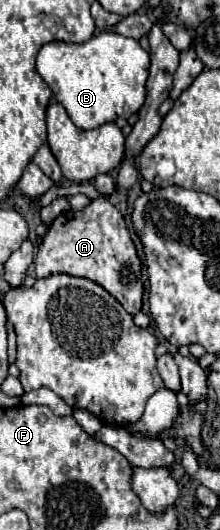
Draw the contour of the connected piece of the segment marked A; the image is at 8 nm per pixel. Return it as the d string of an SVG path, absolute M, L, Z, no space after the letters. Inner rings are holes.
M97 197L81 211L61 213L47 229L43 245L35 255L37 277L53 273L69 273L75 277L87 277L107 289L127 313L141 311L143 279L141 261L127 231L123 214L105 197Z

